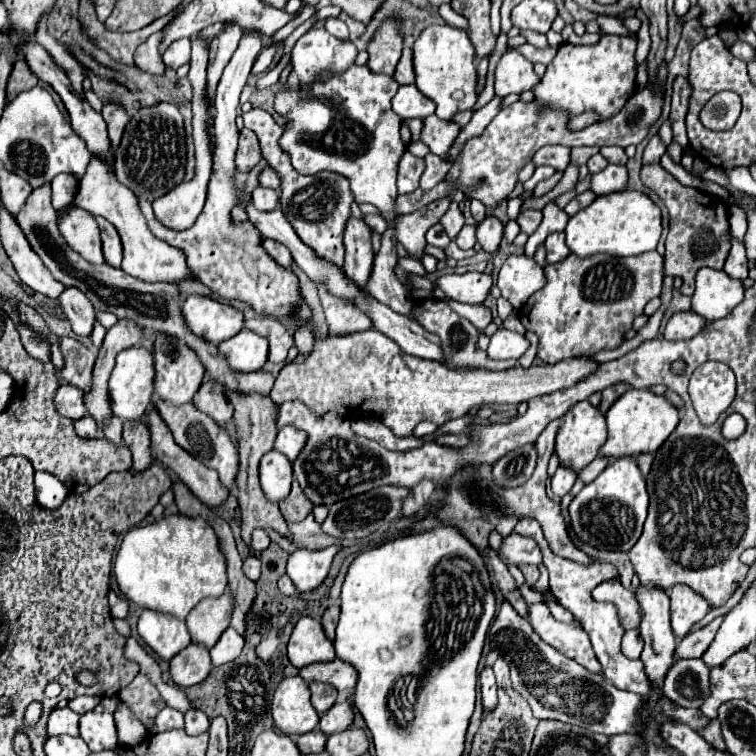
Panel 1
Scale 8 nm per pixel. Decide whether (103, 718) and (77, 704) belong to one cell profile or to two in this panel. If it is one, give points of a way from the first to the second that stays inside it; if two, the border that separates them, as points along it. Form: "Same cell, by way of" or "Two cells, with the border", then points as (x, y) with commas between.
Two cells, with the border (80, 715), (86, 714), (87, 712), (93, 710), (93, 708), (96, 708), (100, 704), (100, 699)

